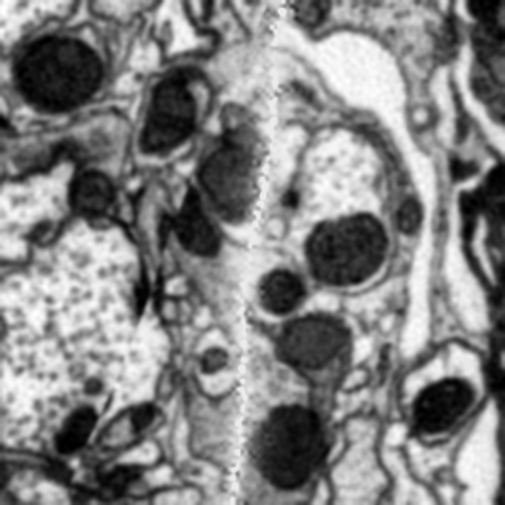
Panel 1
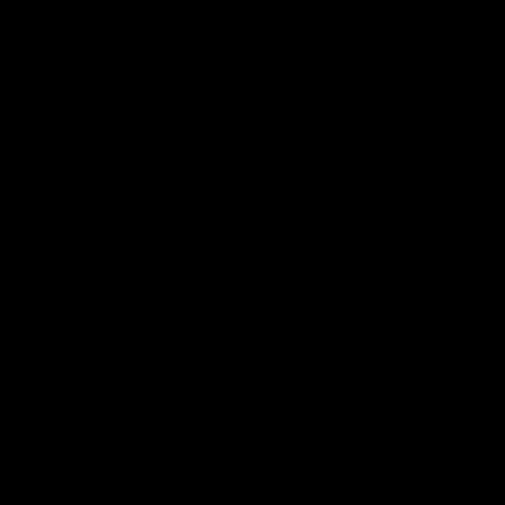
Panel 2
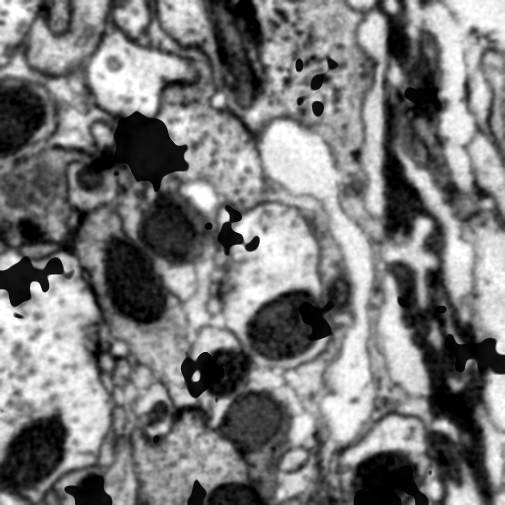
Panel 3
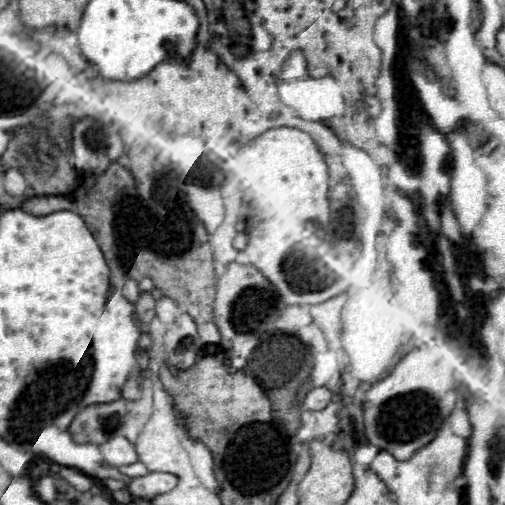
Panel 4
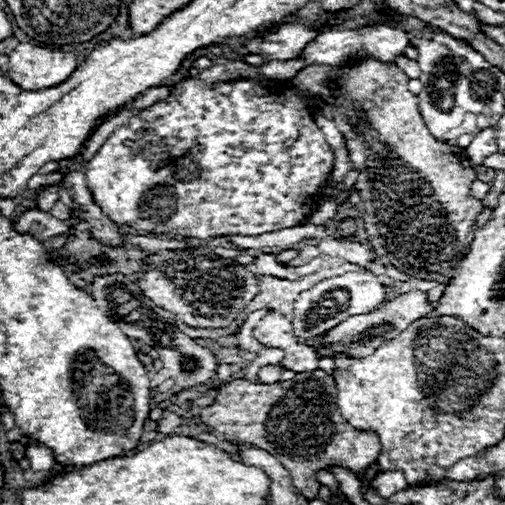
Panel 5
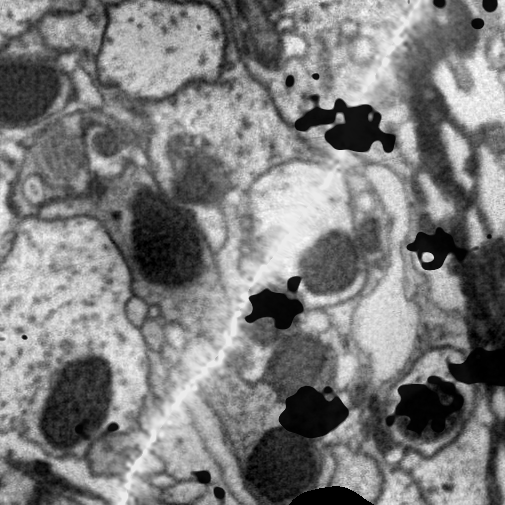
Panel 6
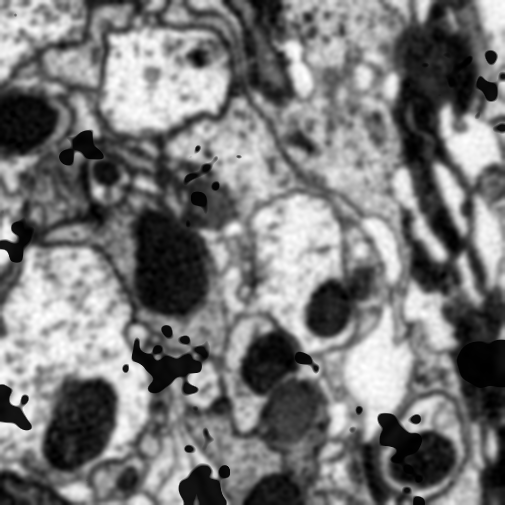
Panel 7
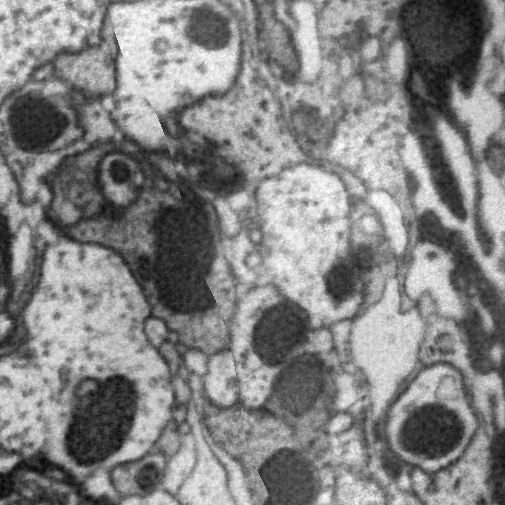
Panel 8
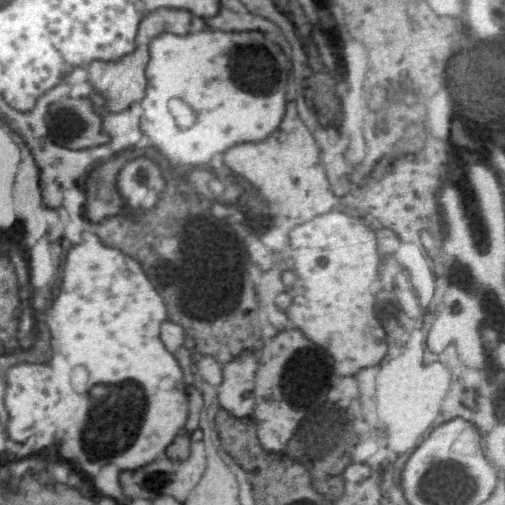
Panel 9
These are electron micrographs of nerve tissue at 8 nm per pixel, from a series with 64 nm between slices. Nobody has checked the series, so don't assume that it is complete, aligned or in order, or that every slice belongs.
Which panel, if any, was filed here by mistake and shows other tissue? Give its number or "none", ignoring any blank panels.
5

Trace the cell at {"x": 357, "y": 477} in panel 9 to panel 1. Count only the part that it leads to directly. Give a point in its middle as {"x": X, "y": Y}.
{"x": 357, "y": 377}

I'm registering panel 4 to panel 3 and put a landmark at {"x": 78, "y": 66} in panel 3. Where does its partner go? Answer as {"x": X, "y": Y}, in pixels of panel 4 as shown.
{"x": 72, "y": 14}

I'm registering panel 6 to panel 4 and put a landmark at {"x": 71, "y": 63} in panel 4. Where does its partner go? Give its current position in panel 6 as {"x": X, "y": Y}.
{"x": 99, "y": 77}

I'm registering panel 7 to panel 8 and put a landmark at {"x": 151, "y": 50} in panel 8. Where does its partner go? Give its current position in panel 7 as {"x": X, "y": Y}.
{"x": 145, "y": 78}

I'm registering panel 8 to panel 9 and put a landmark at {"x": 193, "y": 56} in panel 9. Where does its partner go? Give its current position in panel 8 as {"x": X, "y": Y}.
{"x": 148, "y": 20}

